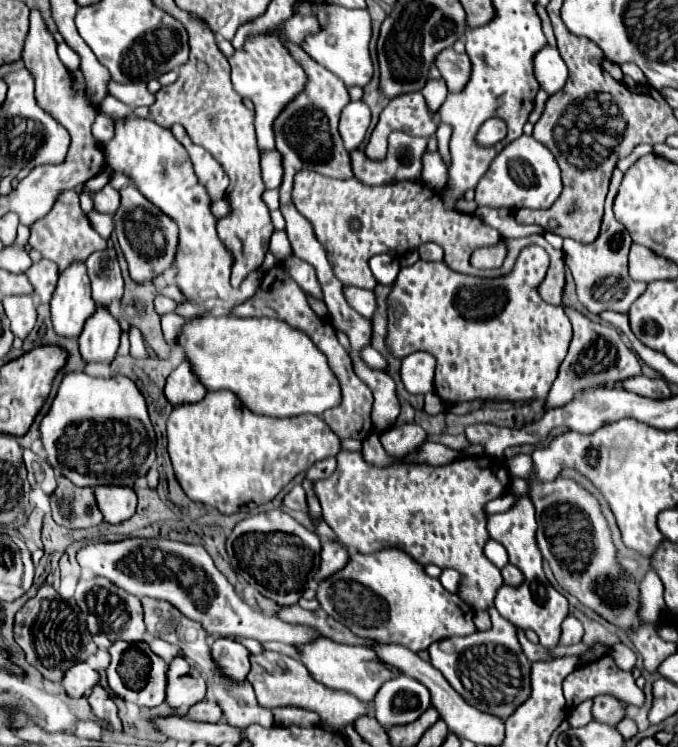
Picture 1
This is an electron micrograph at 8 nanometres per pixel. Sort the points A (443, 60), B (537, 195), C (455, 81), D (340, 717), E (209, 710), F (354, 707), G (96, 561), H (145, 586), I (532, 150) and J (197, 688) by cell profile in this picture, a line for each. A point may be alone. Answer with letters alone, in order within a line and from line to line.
A C
B I
D F
E
G H
J

